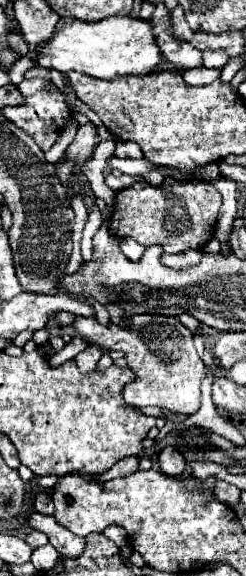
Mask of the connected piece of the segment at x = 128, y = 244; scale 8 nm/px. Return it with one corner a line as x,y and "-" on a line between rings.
132,238
121,239
119,247
122,253
132,261
138,261
146,249

